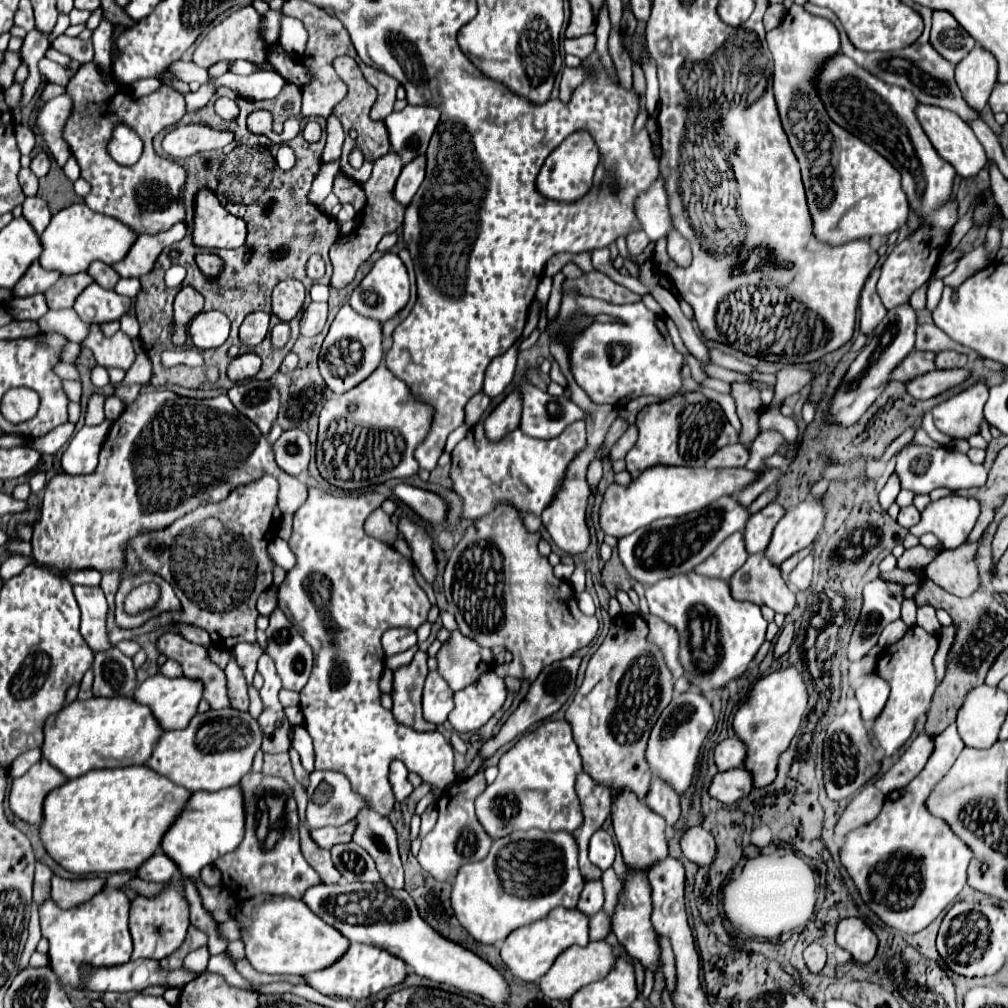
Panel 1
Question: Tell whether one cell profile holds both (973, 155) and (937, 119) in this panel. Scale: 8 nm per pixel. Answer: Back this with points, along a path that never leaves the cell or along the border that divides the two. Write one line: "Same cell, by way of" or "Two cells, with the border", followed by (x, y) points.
Same cell, by way of (958, 135)

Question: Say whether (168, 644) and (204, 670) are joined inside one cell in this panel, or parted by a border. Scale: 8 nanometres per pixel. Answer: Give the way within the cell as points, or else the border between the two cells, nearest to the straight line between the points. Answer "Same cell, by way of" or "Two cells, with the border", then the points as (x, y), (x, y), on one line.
Same cell, by way of (186, 659)

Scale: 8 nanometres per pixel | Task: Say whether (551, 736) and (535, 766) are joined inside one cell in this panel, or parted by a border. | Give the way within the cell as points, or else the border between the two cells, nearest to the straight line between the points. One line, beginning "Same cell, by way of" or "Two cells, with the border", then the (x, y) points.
Same cell, by way of (542, 761)

